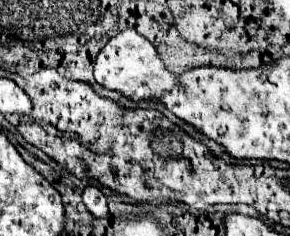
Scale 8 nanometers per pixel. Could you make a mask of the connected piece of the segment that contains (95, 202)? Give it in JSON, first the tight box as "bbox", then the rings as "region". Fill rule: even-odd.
{"bbox":[82,186,108,218],"region":[[[86,186],[82,198],[84,198],[86,208],[88,208],[96,218],[102,218],[102,216],[108,214],[108,198],[104,196],[104,192],[102,192],[98,186]]]}

